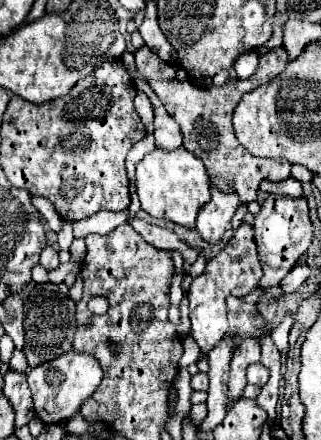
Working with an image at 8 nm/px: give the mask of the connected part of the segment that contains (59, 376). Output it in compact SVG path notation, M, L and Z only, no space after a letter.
M78 350L64 352L56 360L50 360L32 368L28 374L28 384L32 390L36 416L44 424L72 418L80 410L82 402L98 388L100 378L102 378L102 368L98 360L94 360L94 356L90 356L88 352L78 352Z

